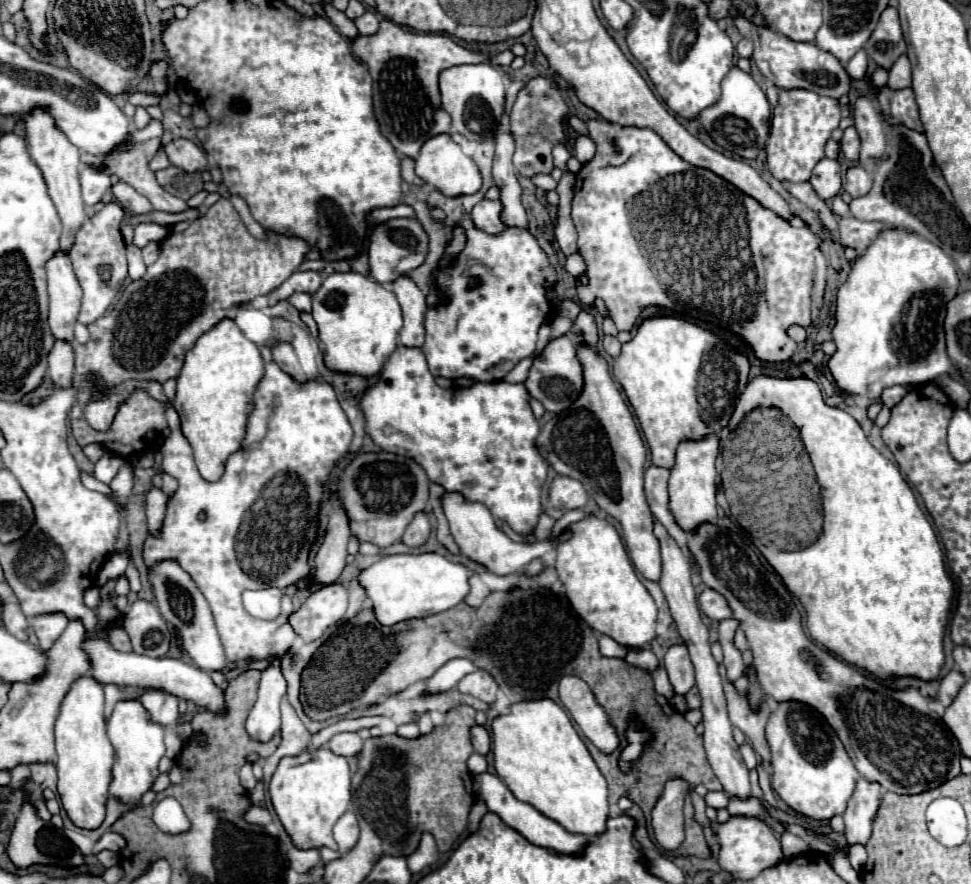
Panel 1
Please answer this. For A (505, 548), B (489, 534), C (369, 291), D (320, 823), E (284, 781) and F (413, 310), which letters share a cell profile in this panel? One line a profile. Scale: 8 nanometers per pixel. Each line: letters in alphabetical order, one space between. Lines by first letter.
A B
C
D E
F

